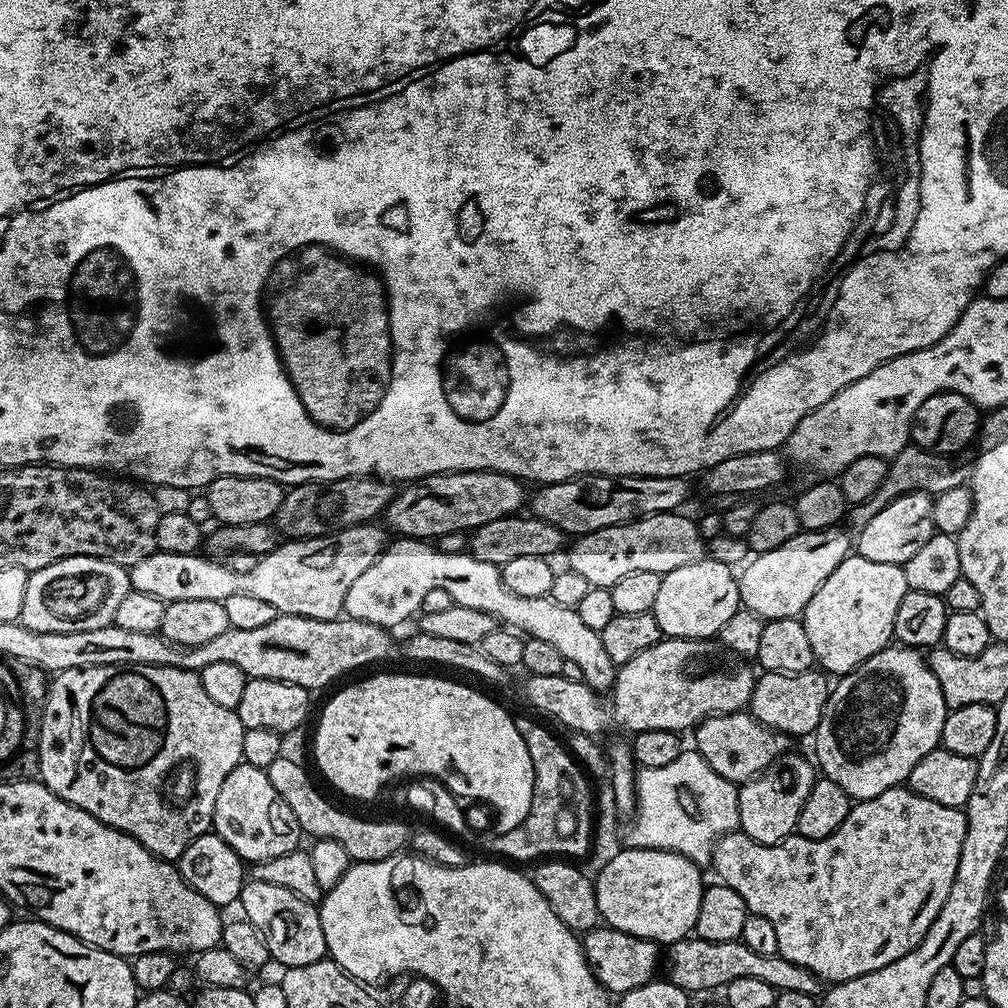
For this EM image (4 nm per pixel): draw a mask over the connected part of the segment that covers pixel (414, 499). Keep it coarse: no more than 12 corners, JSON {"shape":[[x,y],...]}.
{"shape":[[439,472],[401,487],[400,538],[470,534],[526,504],[504,472]]}

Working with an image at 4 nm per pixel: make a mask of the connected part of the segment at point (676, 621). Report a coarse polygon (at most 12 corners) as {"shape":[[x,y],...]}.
{"shape":[[705,558],[663,573],[651,614],[665,637],[707,640],[740,582]]}

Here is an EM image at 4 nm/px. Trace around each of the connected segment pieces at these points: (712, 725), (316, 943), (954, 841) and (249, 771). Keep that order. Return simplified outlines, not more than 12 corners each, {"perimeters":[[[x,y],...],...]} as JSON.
{"perimeters":[[[747,711],[707,716],[695,751],[737,786],[789,751]],[[249,879],[238,901],[273,961],[328,956],[317,905]],[[907,786],[711,871],[821,981],[910,954],[966,822]],[[267,771],[222,782],[212,828],[245,862],[301,847]]]}

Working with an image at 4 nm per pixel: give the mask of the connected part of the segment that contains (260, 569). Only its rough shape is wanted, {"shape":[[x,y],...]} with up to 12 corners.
{"shape":[[373,522],[285,539],[242,573],[158,550],[133,592],[169,604],[251,594],[285,616],[334,620],[384,551]]}

